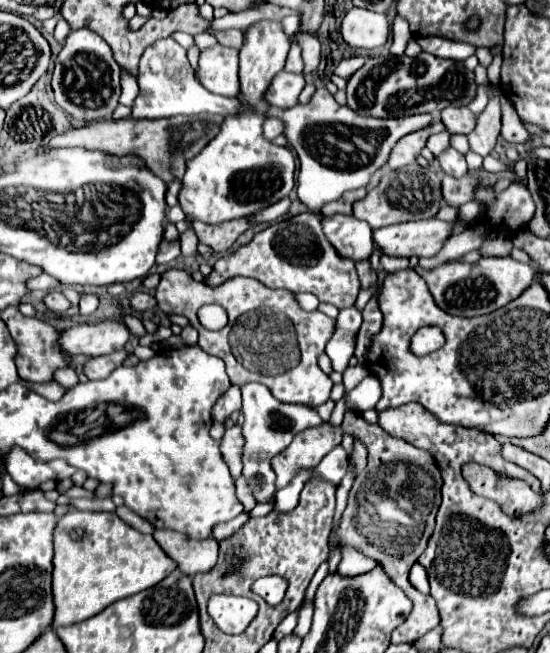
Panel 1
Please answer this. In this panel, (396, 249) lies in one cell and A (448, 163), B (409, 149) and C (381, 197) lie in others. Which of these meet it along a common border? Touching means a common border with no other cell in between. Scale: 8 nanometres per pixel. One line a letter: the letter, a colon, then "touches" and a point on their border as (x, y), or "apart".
A: apart
B: apart
C: touches (403, 222)

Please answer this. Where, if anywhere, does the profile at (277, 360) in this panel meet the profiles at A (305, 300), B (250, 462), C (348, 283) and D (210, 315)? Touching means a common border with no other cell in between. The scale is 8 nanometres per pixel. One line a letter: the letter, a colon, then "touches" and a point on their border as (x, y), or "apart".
A: touches (302, 307)
B: touches (275, 397)
C: touches (252, 278)
D: touches (209, 328)

